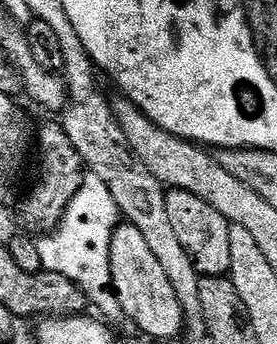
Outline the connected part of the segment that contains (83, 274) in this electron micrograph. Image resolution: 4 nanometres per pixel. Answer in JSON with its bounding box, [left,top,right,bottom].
[37,175,124,326]

